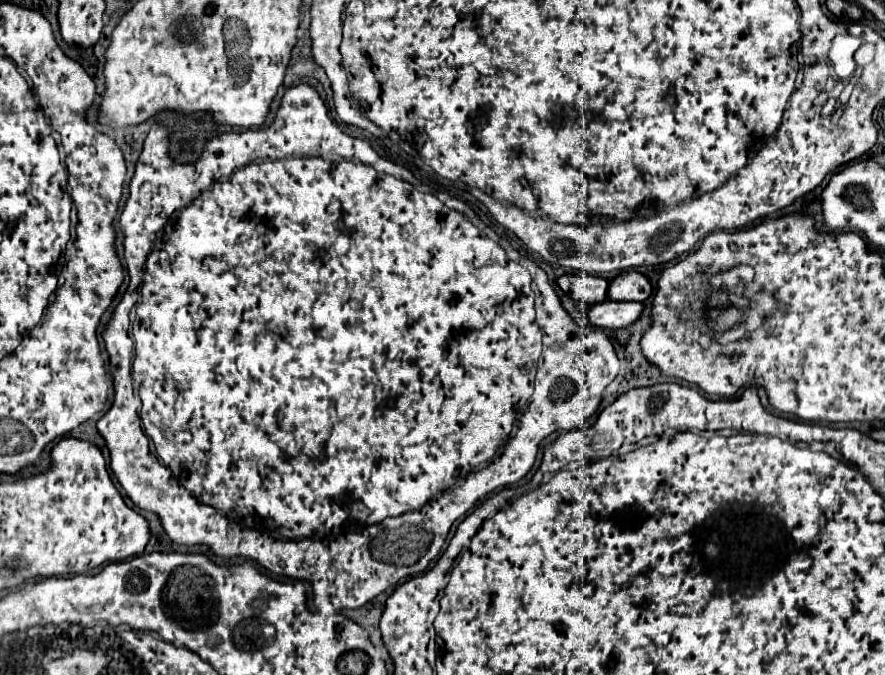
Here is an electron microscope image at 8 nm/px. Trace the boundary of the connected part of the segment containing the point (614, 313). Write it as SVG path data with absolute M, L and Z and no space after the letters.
M618 301L592 303L592 305L584 305L584 313L594 327L622 329L640 317L642 303L634 303L634 301L630 303L618 303Z

